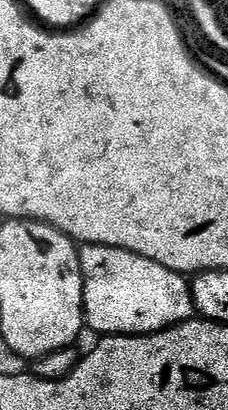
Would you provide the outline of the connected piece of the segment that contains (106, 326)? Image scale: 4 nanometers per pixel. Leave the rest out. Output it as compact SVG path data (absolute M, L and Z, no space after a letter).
M81 245L79 251L84 281L84 321L96 336L157 334L193 321L196 305L185 275L122 248Z

